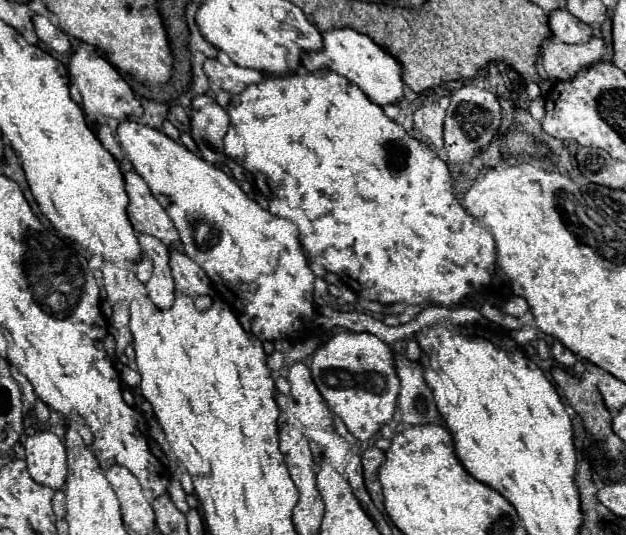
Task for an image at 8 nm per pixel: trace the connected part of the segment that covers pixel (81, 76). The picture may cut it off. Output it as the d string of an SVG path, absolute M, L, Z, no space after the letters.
M78 44L72 48L70 52L70 76L74 86L80 90L82 94L82 108L86 110L86 114L90 114L92 118L104 118L104 116L112 116L112 118L126 118L130 114L142 114L142 106L140 102L134 98L128 82L124 80L124 76L118 72L118 68L114 68L110 62L106 62L102 56L94 54L90 50L88 44Z

